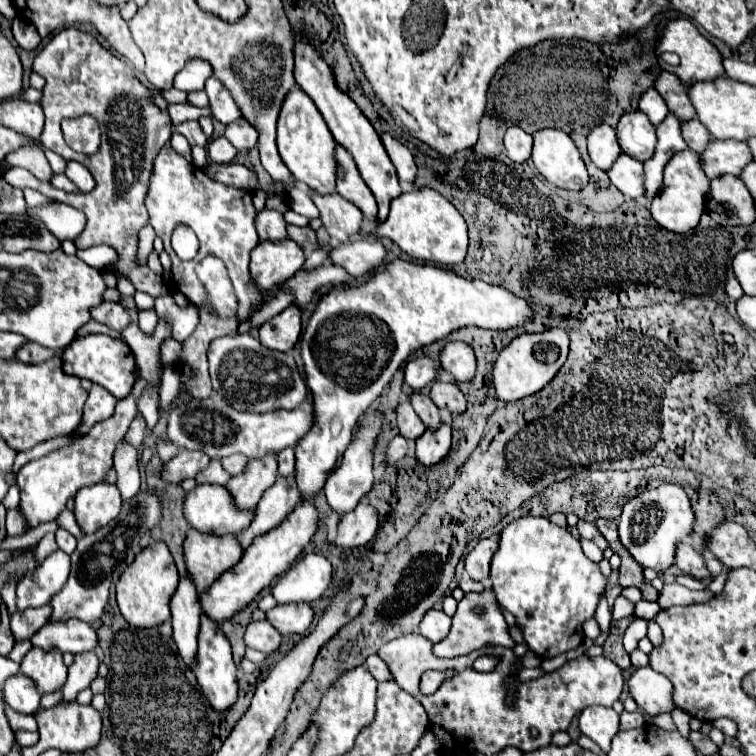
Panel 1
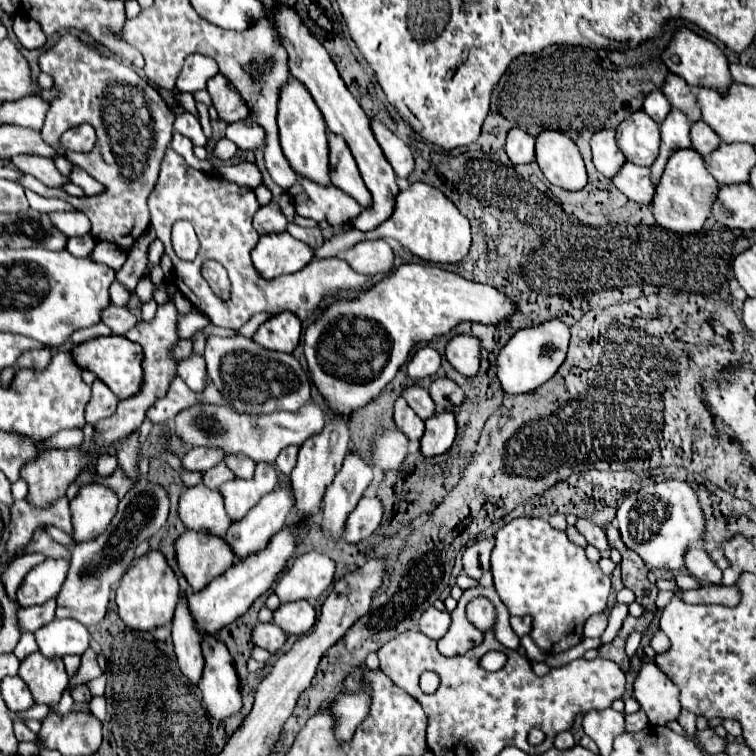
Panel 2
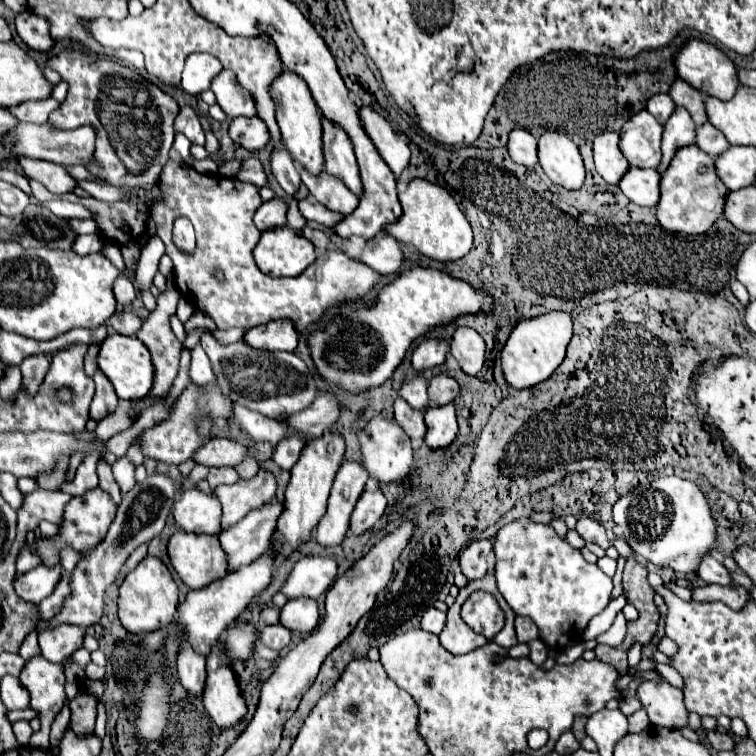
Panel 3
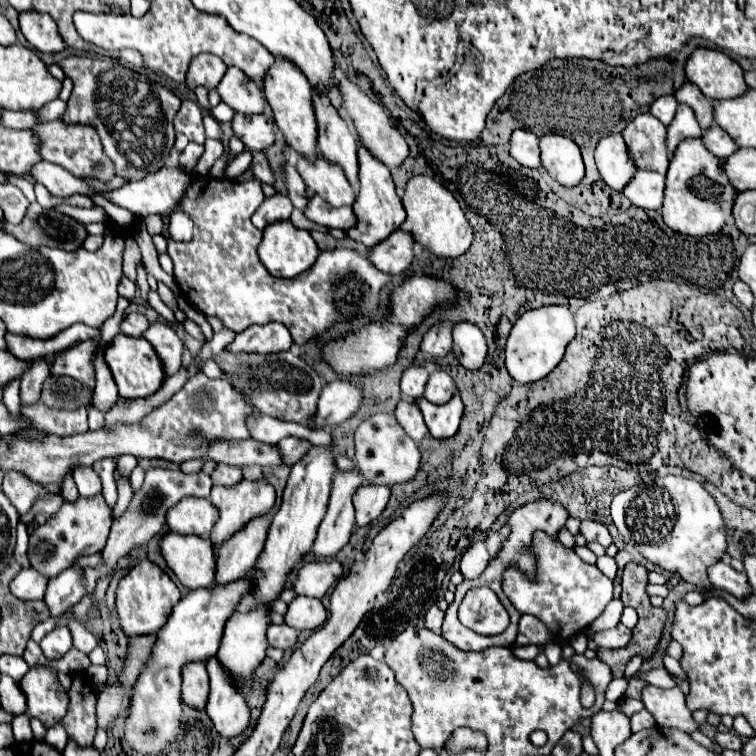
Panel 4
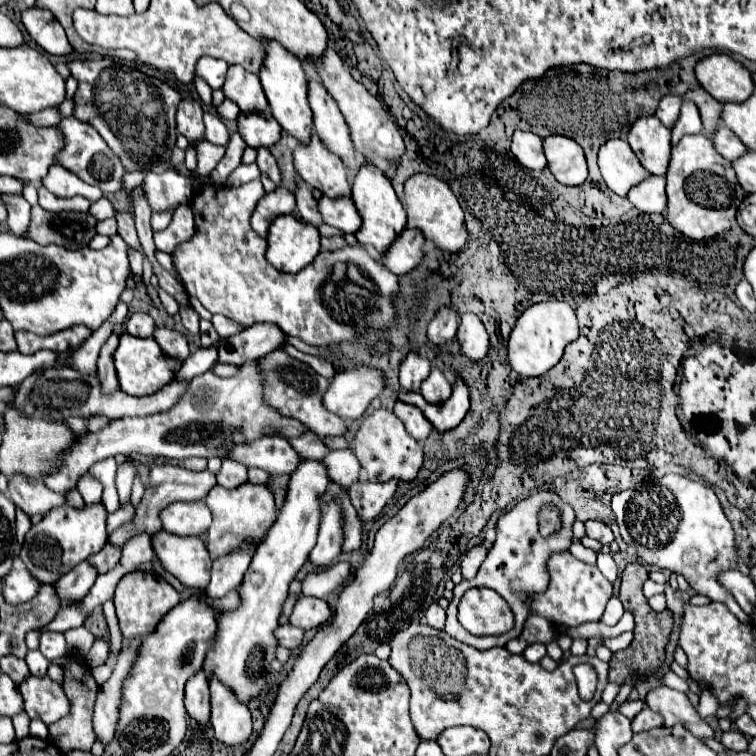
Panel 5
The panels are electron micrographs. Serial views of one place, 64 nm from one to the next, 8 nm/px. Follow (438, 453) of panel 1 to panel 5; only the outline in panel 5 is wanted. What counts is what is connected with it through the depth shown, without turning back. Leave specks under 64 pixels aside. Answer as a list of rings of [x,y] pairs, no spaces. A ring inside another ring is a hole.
[[[454,374],[452,396],[440,405],[426,402],[420,392],[403,393],[403,390],[400,390],[397,398],[398,401],[418,406],[438,432],[456,428],[470,408],[470,388],[460,374]]]

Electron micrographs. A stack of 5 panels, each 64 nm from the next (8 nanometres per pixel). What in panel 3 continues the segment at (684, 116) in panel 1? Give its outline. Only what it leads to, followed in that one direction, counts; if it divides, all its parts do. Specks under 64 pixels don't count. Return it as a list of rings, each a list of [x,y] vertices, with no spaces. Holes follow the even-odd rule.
[[[676,80],[676,84],[670,88],[670,96],[674,100],[676,106],[684,106],[692,116],[694,116],[694,122],[698,126],[706,124],[708,122],[708,116],[706,116],[706,106],[704,106],[704,98],[702,94],[692,88],[688,82],[684,80]]]

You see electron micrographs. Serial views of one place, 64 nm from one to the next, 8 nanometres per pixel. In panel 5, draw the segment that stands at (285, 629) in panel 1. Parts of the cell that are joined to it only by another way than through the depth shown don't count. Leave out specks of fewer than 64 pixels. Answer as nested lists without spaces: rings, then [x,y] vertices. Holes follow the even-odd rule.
[[[304,596],[296,602],[294,612],[290,616],[290,622],[298,628],[312,630],[312,628],[326,624],[330,620],[330,616],[332,616],[332,610],[326,600],[314,598],[314,596]]]

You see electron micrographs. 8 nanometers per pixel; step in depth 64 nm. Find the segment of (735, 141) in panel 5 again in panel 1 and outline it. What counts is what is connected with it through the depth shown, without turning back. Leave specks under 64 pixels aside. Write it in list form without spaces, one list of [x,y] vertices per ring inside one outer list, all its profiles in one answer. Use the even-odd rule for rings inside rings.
[[[694,118],[694,120],[684,122],[684,140],[690,150],[694,150],[696,154],[702,154],[712,142],[712,136],[708,128],[704,128],[704,124],[700,124],[698,118]]]

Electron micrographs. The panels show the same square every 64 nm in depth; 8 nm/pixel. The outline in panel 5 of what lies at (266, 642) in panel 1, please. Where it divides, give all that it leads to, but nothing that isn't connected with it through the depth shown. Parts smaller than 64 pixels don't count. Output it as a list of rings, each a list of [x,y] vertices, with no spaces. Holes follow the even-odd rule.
[[[286,624],[286,626],[280,626],[276,628],[276,638],[280,642],[280,646],[286,646],[290,650],[298,648],[304,640],[304,630],[302,628],[296,628],[292,624]]]

